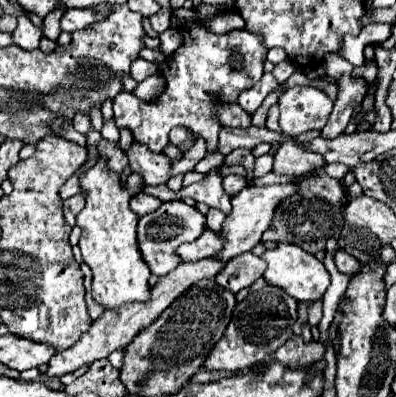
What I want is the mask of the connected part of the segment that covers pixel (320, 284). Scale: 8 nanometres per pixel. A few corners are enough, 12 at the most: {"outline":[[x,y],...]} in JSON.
{"outline":[[296,244],[266,250],[268,284],[300,302],[322,300],[326,266]]}

